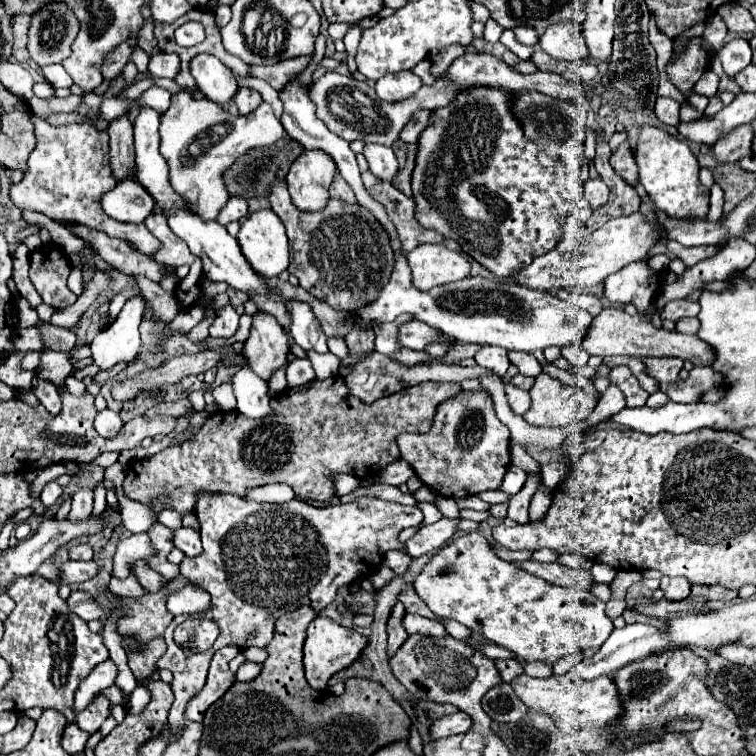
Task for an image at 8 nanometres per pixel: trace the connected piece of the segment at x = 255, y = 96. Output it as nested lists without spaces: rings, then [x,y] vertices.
[[[239,87],[237,93],[233,95],[233,101],[237,103],[241,115],[249,115],[251,111],[255,111],[261,105],[261,95],[257,91],[253,91],[253,89]]]

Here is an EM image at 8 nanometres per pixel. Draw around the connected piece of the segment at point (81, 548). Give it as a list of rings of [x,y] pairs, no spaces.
[[[75,545],[69,549],[69,559],[73,561],[91,561],[93,549],[89,545]]]

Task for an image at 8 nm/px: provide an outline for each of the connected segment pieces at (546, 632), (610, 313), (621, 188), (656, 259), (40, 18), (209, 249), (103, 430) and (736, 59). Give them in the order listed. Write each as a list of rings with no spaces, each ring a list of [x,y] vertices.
[[[471,531],[451,541],[437,555],[433,555],[433,559],[429,559],[429,563],[417,575],[413,587],[433,613],[467,625],[469,629],[483,635],[485,639],[505,649],[511,649],[517,657],[527,659],[527,663],[531,661],[555,663],[565,655],[579,653],[591,647],[601,647],[609,637],[609,633],[613,631],[613,623],[605,615],[605,603],[599,601],[593,593],[551,585],[541,577],[521,571],[521,567],[499,559],[491,543],[477,531]]]
[[[607,305],[597,317],[595,323],[591,325],[583,347],[589,355],[631,355],[631,357],[663,357],[663,355],[671,355],[671,357],[679,357],[679,359],[689,359],[693,361],[693,365],[711,365],[713,363],[713,349],[709,349],[709,345],[705,341],[701,341],[695,335],[683,335],[679,331],[667,331],[665,327],[655,327],[651,321],[647,321],[645,317],[639,315],[627,315],[623,311],[623,307],[615,307],[615,305]]]
[[[595,129],[595,135],[597,135],[597,155],[595,155],[593,163],[595,163],[595,169],[597,169],[599,177],[611,189],[609,201],[605,205],[597,207],[595,213],[593,213],[593,221],[597,221],[599,225],[603,225],[605,221],[609,221],[613,217],[629,215],[629,213],[639,211],[639,195],[609,165],[611,149],[609,149],[609,143],[603,139],[603,131],[601,129]]]
[[[656,254],[650,258],[648,263],[654,272],[661,272],[662,270],[668,268],[670,258],[666,254]]]
[[[51,3],[31,17],[29,55],[39,65],[61,63],[71,55],[71,45],[79,33],[79,21],[63,3]]]
[[[143,107],[137,115],[137,119],[135,119],[133,129],[135,129],[135,153],[137,153],[137,181],[153,195],[157,207],[167,217],[167,223],[169,223],[171,231],[187,243],[191,253],[201,257],[203,271],[205,271],[207,279],[209,281],[225,281],[227,285],[231,285],[231,287],[235,287],[243,293],[263,293],[265,295],[267,287],[263,283],[263,277],[253,273],[253,269],[249,267],[249,263],[241,255],[239,243],[227,233],[227,229],[223,225],[219,225],[215,219],[213,221],[201,219],[197,215],[197,211],[193,211],[189,207],[189,203],[185,203],[181,199],[181,195],[171,189],[169,165],[159,153],[159,133],[157,133],[159,113],[149,109],[149,107]]]
[[[109,409],[97,413],[95,417],[95,429],[101,437],[115,437],[121,431],[121,427],[123,427],[121,417]]]
[[[733,39],[717,53],[723,63],[723,71],[727,77],[735,77],[741,69],[745,69],[751,63],[751,47],[747,39]]]

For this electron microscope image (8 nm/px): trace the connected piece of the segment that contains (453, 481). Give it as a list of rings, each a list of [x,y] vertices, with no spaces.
[[[461,391],[457,397],[447,399],[439,405],[433,427],[425,435],[399,435],[397,437],[401,459],[405,459],[417,473],[417,477],[437,495],[443,497],[465,497],[477,495],[489,489],[499,489],[509,465],[509,429],[497,419],[491,395],[485,391]]]

